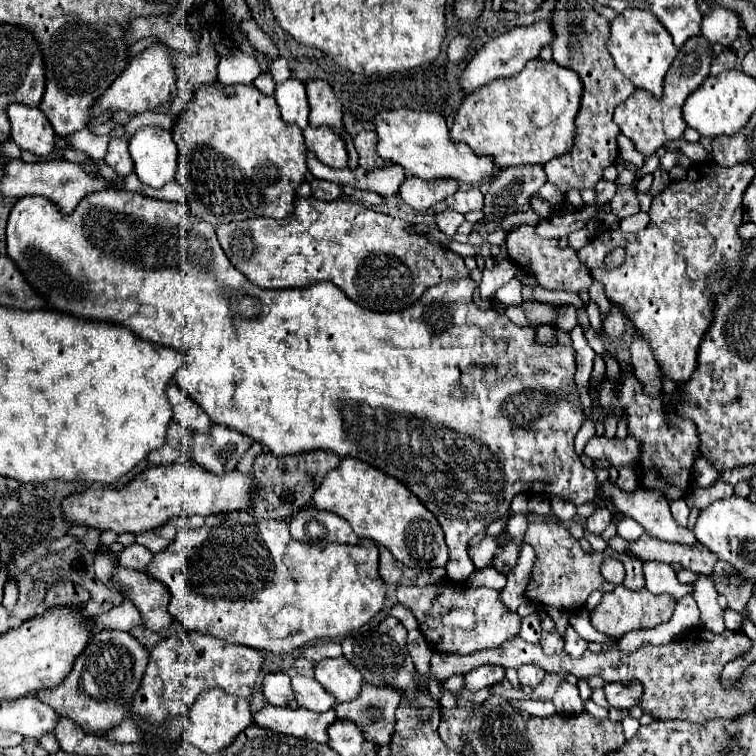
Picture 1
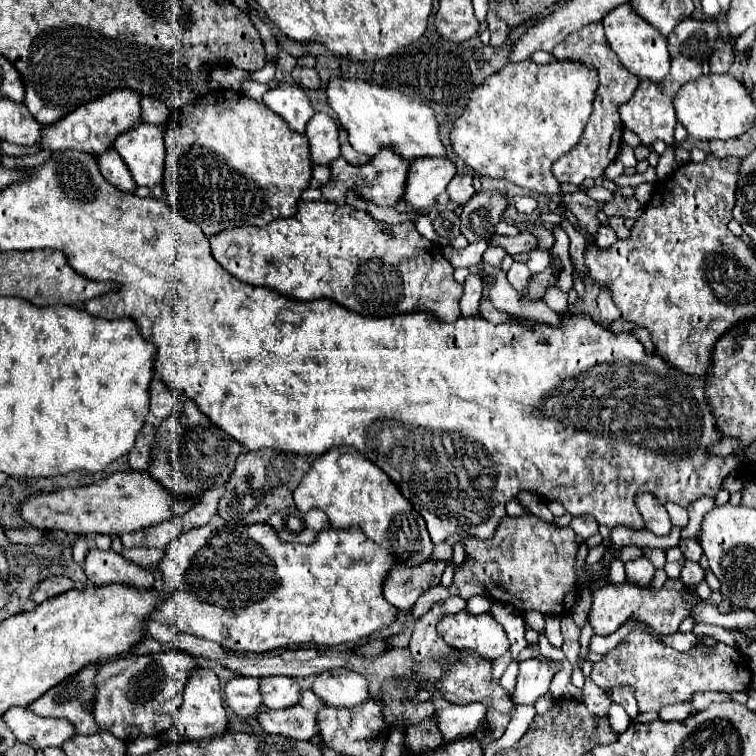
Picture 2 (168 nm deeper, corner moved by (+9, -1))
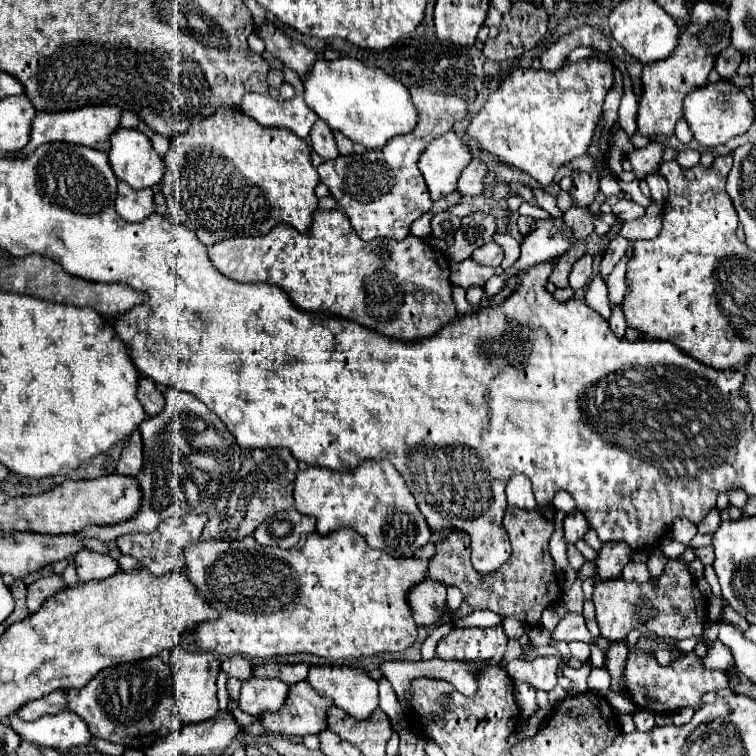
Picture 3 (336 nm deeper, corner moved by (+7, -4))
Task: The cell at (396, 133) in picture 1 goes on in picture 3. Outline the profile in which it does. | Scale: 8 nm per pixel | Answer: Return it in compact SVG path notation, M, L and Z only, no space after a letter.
M318 57L312 69L302 77L302 85L304 85L306 105L312 111L316 111L318 117L330 125L330 129L342 131L348 139L352 139L354 143L362 143L366 149L380 149L384 147L386 141L396 137L398 131L412 131L416 125L416 109L406 87L398 79L384 73L382 69L366 67L354 57L340 57L334 61L326 61Z

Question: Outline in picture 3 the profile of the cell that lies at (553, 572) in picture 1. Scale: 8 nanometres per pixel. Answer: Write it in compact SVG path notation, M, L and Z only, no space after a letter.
M508 507L504 521L506 533L510 535L512 555L500 571L482 577L476 575L470 563L470 535L466 531L450 531L442 541L436 543L436 551L430 557L430 571L428 577L434 581L444 583L446 587L458 587L464 595L462 605L456 613L446 613L446 617L462 619L478 609L490 609L504 617L514 617L520 623L536 625L540 623L540 615L546 607L560 601L556 597L560 585L554 571L554 563L548 551L550 535L554 533L554 523L548 521L540 511L524 511L518 507Z

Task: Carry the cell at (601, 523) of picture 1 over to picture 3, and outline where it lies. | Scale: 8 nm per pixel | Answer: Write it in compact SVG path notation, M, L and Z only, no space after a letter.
M578 509L564 517L564 539L566 539L566 543L580 541L586 531L588 531L588 521L584 519L584 515L580 515Z

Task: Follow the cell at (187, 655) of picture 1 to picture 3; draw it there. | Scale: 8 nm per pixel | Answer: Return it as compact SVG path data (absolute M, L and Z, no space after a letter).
M160 657L108 667L82 689L70 689L66 701L70 711L84 717L94 737L118 745L150 743L158 733L170 733L180 727L172 699L172 671Z

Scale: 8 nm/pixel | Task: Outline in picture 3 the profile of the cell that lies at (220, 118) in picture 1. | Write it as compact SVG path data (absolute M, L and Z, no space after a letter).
M220 109L220 111L214 113L214 117L192 123L192 127L188 131L184 131L184 135L178 135L176 139L170 141L170 149L168 149L168 155L166 155L166 175L162 179L162 193L164 193L166 203L168 203L170 221L196 231L198 239L204 245L214 245L214 243L230 239L230 237L262 237L262 235L270 233L270 229L276 227L276 225L292 225L300 233L306 233L310 229L310 225L312 225L312 213L318 207L314 187L319 183L318 172L312 167L312 161L310 161L310 147L308 147L308 143L304 139L292 135L292 131L264 129L254 119L248 119L248 115L244 115L240 109Z

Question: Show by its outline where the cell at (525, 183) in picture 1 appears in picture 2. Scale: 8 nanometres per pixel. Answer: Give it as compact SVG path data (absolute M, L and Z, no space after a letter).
M484 190L474 194L460 214L460 230L468 242L480 242L494 236L494 226L508 208L508 198L500 190Z

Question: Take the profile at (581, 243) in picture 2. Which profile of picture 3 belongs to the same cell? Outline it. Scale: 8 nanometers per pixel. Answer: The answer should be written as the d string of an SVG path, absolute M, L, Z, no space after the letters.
M532 187L532 193L534 193L534 197L536 197L536 203L538 203L538 207L542 207L542 209L546 209L550 215L556 215L556 217L562 217L562 213L560 213L560 209L556 207L556 197L552 197L552 195L548 195L544 189L540 189L540 187Z

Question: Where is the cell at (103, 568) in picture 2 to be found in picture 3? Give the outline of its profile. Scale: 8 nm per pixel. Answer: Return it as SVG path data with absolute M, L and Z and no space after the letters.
M82 549L74 555L74 565L80 581L92 581L92 579L104 579L112 577L116 571L120 571L118 563L110 555L100 555L88 549Z

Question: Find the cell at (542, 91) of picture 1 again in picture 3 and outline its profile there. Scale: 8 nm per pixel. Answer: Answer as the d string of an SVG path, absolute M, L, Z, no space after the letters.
M598 57L568 63L558 71L516 69L506 77L506 81L496 91L490 93L482 111L472 119L468 135L476 139L480 147L486 153L494 155L498 161L526 171L542 187L548 187L558 167L588 153L594 131L598 127L598 119L602 115L604 97L612 89L612 85L614 85L614 67Z

